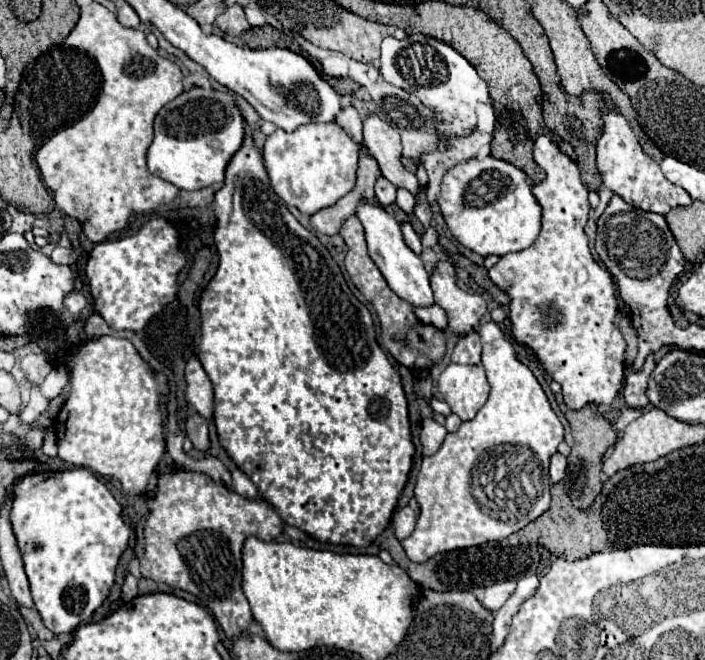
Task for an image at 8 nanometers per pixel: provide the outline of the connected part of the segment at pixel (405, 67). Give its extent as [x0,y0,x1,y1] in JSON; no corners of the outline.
[380,35,490,151]

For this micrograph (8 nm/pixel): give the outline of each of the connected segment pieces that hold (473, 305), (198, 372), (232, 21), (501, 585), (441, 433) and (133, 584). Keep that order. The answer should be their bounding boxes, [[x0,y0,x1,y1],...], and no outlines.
[[430,265,486,335],[186,357,214,417],[216,5,250,37],[482,581,516,613],[420,417,446,455],[122,575,138,601]]

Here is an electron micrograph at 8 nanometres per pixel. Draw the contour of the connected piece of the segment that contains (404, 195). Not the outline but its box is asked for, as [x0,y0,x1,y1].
[396,189,416,215]

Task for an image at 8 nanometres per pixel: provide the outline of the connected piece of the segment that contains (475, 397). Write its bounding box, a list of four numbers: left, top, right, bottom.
[438,363,490,421]

